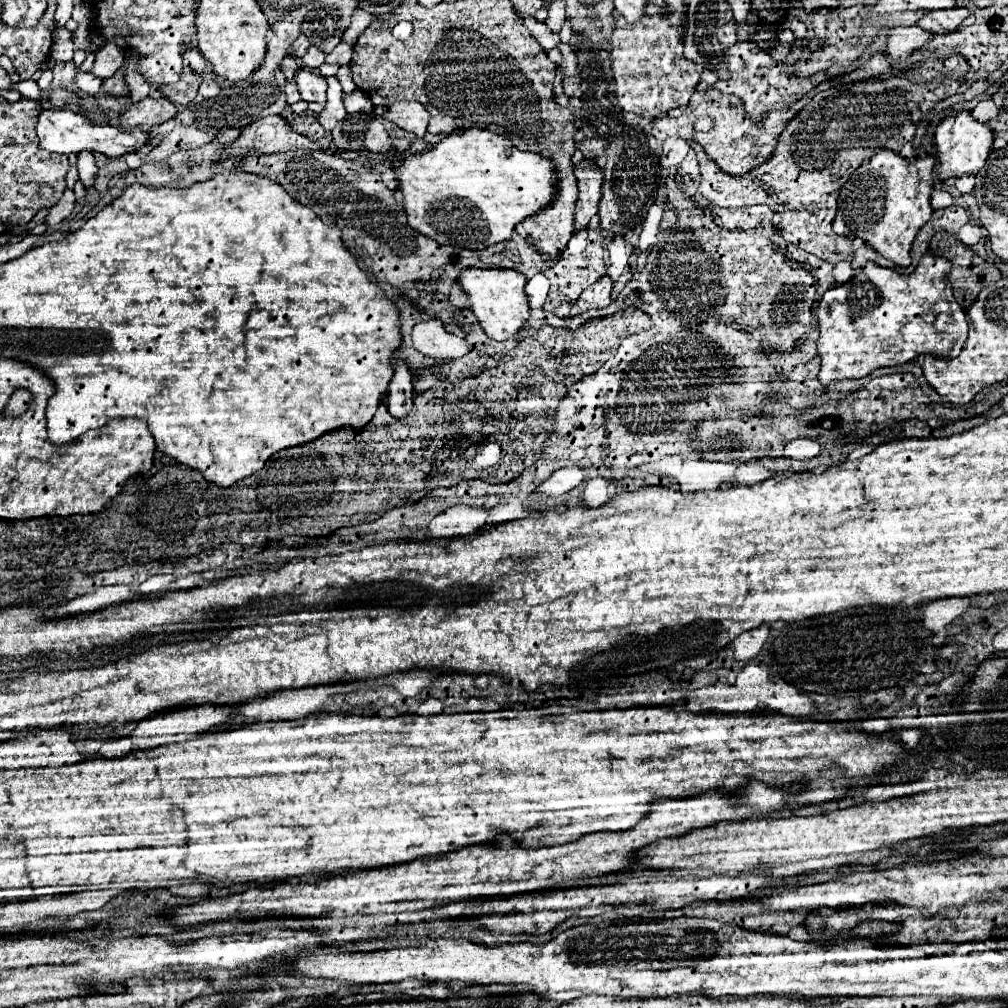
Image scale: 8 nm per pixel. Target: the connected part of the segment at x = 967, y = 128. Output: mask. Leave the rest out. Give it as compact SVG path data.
M960 111L958 115L946 117L938 123L934 141L938 151L938 177L948 179L948 177L960 177L966 173L980 171L980 167L984 167L984 161L992 151L994 135L986 123L976 121L968 111Z

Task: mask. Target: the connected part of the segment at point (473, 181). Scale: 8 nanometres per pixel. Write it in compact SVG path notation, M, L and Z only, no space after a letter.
M456 129L452 133L446 133L432 149L424 149L424 151L416 151L416 153L408 151L404 155L404 159L400 161L400 165L394 167L394 173L396 173L396 181L398 181L396 191L402 193L402 207L404 207L406 215L408 215L408 225L412 229L420 231L422 235L434 239L440 245L454 245L454 247L466 247L466 249L486 249L488 245L494 245L494 243L510 239L516 223L520 223L528 215L534 215L536 211L544 209L544 205L548 205L554 199L554 187L556 187L556 171L554 171L554 165L548 159L544 159L544 157L540 157L536 153L520 151L512 143L508 143L508 139L504 139L502 135L496 135L496 133L488 131L488 129Z

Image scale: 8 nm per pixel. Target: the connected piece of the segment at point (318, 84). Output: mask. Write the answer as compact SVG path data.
M300 69L296 71L294 81L304 101L316 101L320 105L326 105L326 79L322 75L316 75L308 69Z

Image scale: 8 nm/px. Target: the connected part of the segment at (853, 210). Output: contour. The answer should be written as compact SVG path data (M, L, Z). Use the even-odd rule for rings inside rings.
M882 149L866 159L846 181L838 193L838 211L832 223L832 231L850 239L860 237L872 249L900 267L910 265L910 247L918 229L930 219L930 193L934 157L906 159L890 149Z

